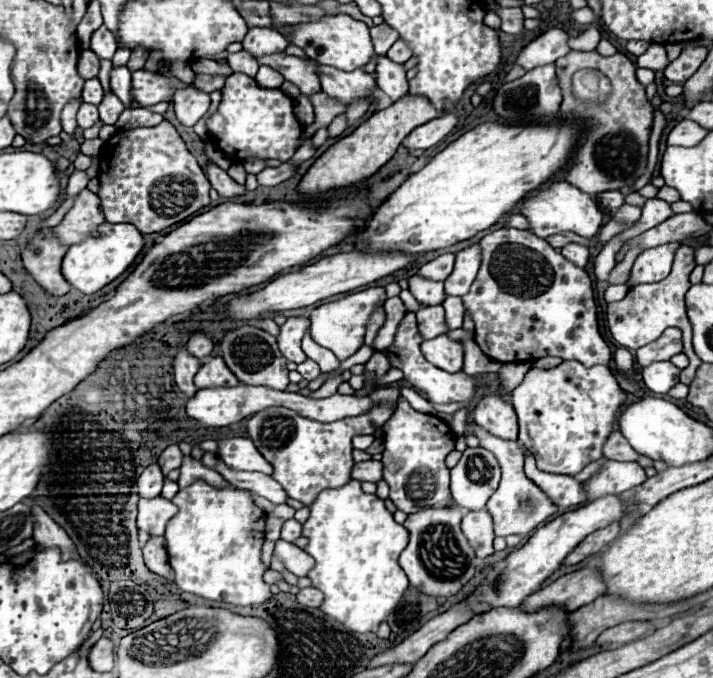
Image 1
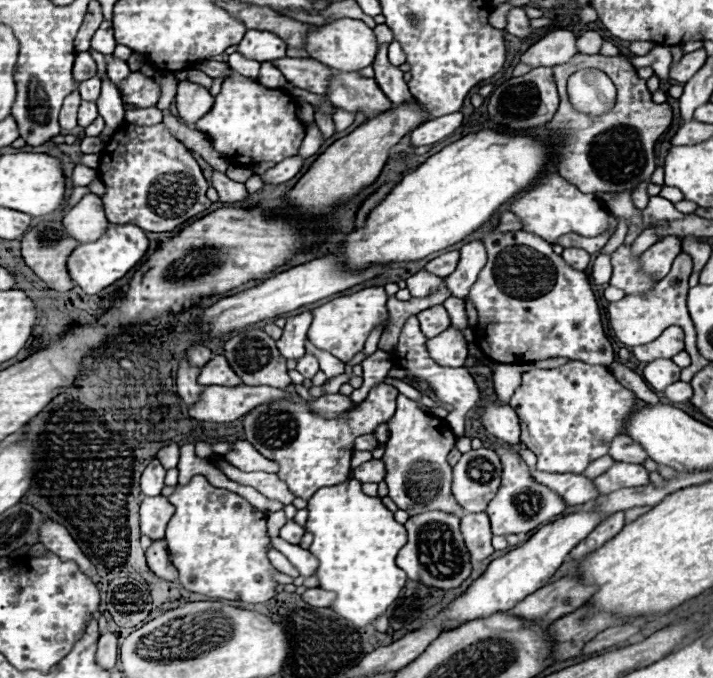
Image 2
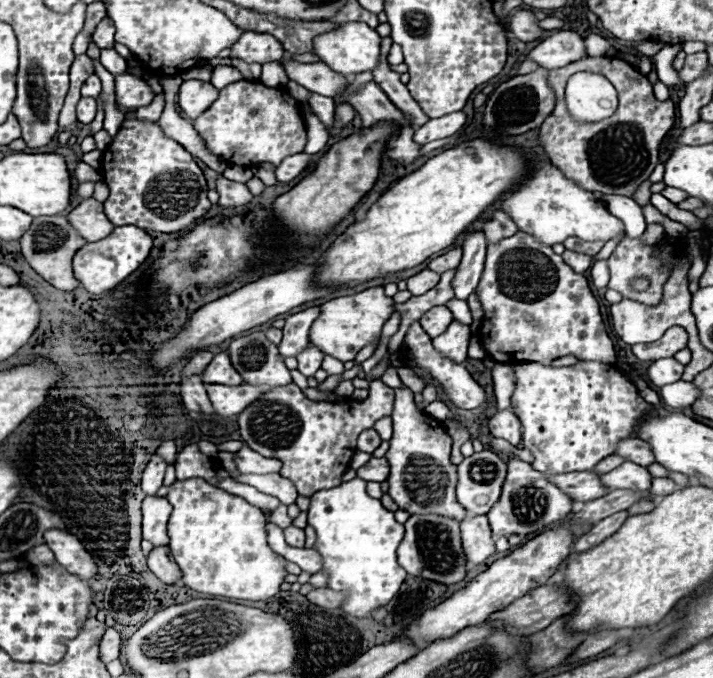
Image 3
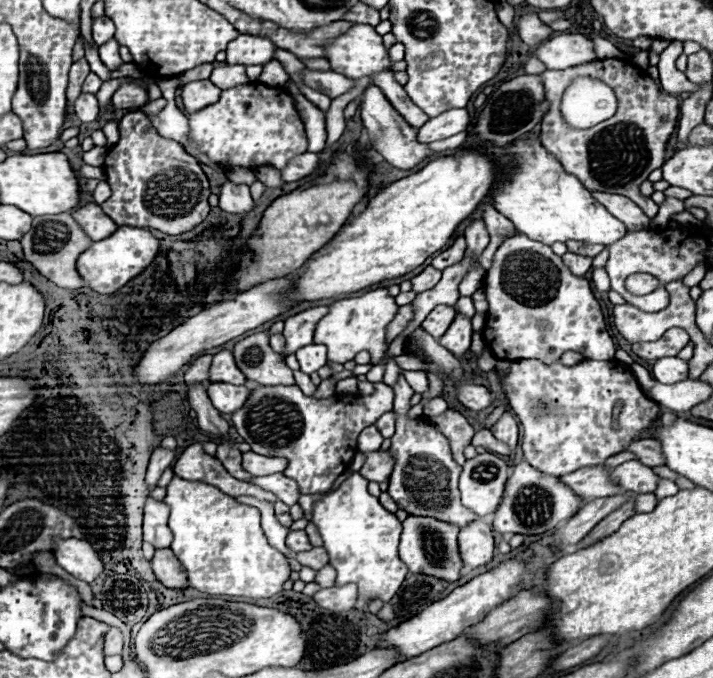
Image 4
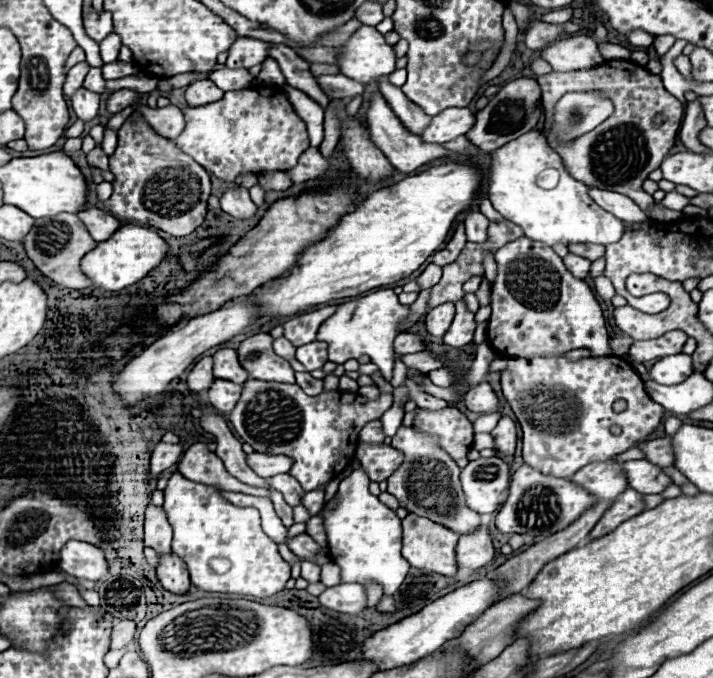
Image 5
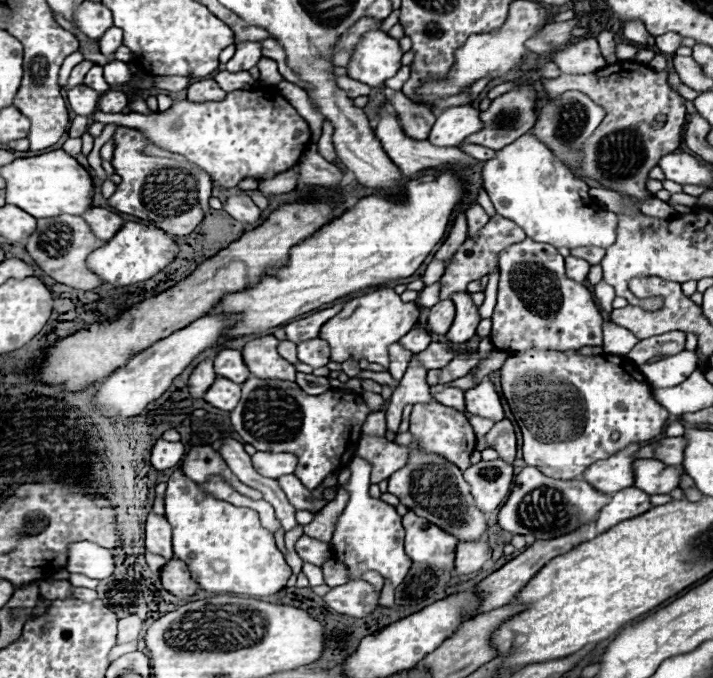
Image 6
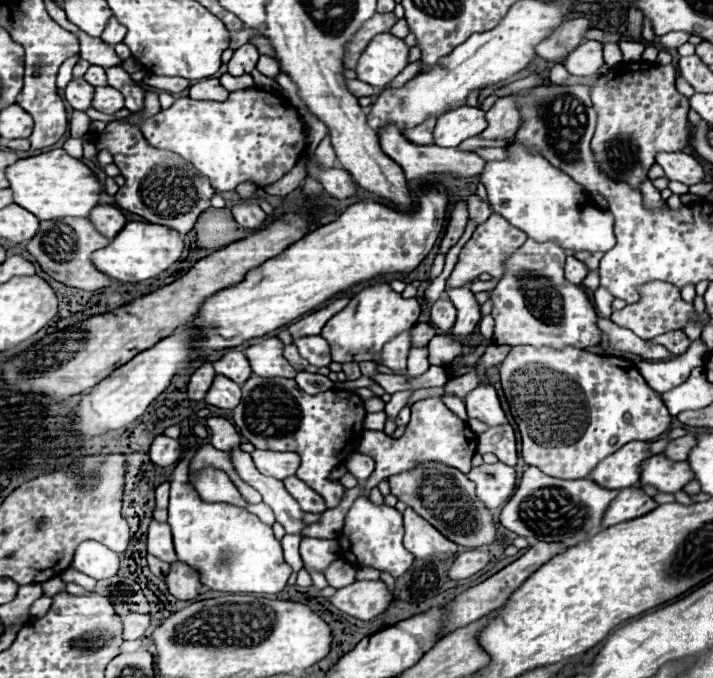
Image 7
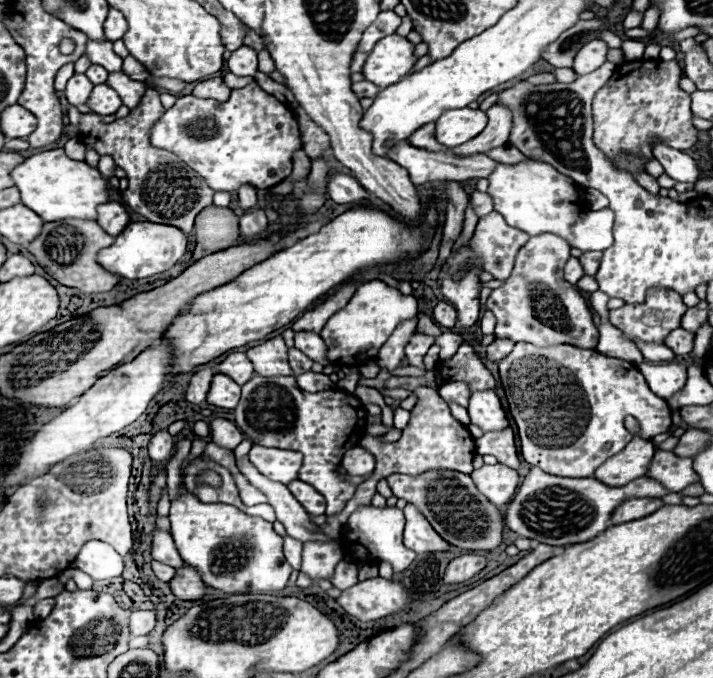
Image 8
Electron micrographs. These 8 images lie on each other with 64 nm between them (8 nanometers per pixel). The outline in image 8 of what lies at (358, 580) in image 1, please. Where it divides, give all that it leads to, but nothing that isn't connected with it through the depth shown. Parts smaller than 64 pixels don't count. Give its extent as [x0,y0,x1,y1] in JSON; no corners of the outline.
[342,446,416,572]

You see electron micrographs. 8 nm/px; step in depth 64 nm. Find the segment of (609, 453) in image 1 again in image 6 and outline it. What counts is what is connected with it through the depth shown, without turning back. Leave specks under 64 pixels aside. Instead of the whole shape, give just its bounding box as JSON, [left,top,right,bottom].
[654,436,686,466]

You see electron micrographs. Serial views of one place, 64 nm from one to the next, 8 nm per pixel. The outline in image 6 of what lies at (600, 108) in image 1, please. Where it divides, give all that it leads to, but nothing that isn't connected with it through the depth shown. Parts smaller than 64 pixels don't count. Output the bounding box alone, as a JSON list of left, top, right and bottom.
[540,60,686,204]

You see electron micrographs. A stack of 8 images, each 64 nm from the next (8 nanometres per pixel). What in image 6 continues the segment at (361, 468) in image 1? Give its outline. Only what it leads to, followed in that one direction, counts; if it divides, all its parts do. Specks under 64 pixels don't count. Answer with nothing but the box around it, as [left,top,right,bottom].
[356,436,408,484]

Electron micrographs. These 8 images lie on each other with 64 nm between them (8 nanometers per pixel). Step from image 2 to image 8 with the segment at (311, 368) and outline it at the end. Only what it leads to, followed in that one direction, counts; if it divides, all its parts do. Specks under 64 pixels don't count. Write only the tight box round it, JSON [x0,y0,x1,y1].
[294,332,330,366]

